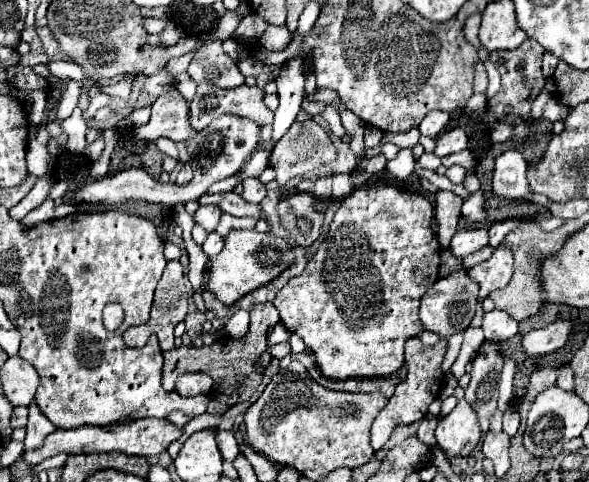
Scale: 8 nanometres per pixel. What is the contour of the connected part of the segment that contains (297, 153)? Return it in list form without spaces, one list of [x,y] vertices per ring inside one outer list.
[[[313,119],[305,121],[305,123],[299,123],[295,121],[289,131],[275,143],[273,151],[271,151],[271,157],[269,157],[269,165],[273,167],[275,171],[275,181],[285,187],[285,183],[293,177],[301,177],[301,175],[307,175],[309,171],[313,171],[315,167],[323,165],[323,163],[329,163],[335,159],[335,147],[327,135],[327,131]]]

